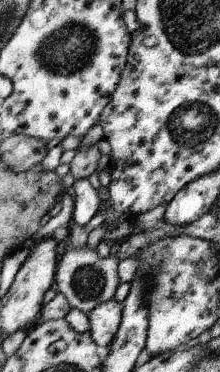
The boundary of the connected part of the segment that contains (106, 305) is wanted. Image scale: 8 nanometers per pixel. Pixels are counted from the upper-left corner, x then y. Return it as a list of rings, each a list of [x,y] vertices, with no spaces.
[[[115,299],[98,304],[90,314],[89,334],[93,340],[107,351],[118,332],[122,320],[123,304]]]

